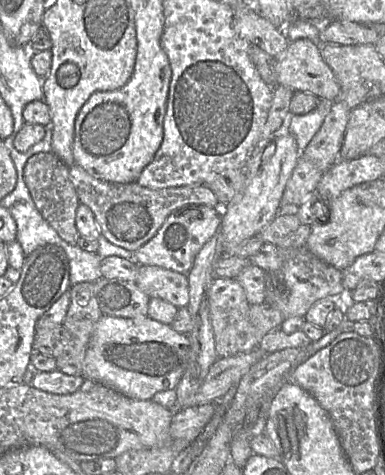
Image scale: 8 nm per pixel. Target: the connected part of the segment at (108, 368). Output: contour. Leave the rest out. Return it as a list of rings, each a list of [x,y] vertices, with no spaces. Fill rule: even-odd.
[[[103,315],[96,323],[82,365],[82,377],[104,384],[133,399],[151,400],[161,391],[175,390],[189,362],[190,340],[169,325],[149,316],[134,318]]]

